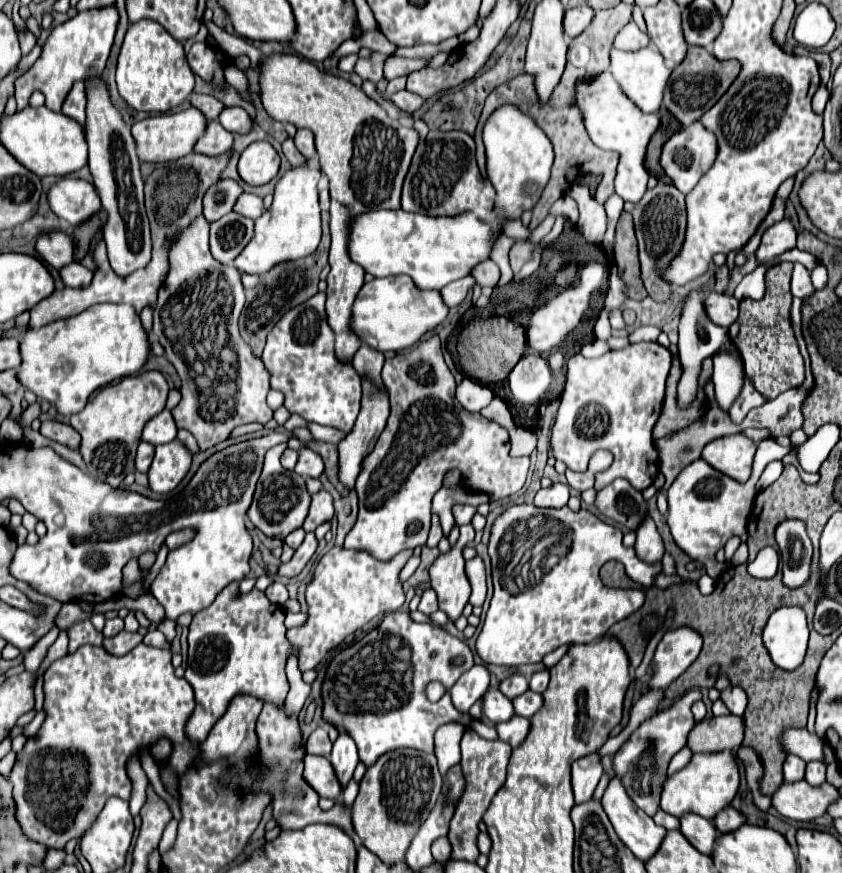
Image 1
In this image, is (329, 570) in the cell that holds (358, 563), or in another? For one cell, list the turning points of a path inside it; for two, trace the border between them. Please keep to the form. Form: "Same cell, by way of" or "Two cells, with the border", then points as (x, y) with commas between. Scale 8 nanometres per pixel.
Same cell, by way of (343, 566)

